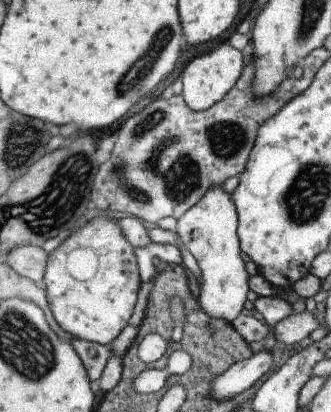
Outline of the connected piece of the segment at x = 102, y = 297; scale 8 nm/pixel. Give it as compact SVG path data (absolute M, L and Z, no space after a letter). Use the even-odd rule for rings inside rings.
M89 214L85 225L77 227L59 246L47 253L43 271L43 284L47 303L57 325L78 340L109 346L127 325L135 305L135 295L142 280L138 275L136 254L117 227L118 218Z

